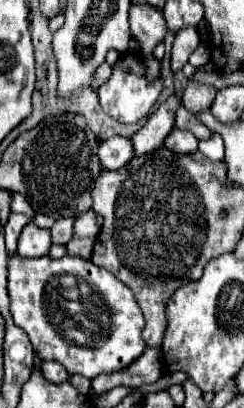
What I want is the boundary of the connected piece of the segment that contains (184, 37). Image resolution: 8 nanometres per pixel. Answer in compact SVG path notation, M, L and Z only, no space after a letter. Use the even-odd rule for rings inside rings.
M184 27L180 33L176 33L172 45L172 71L180 71L188 63L188 57L198 45L200 45L200 35L196 27Z

